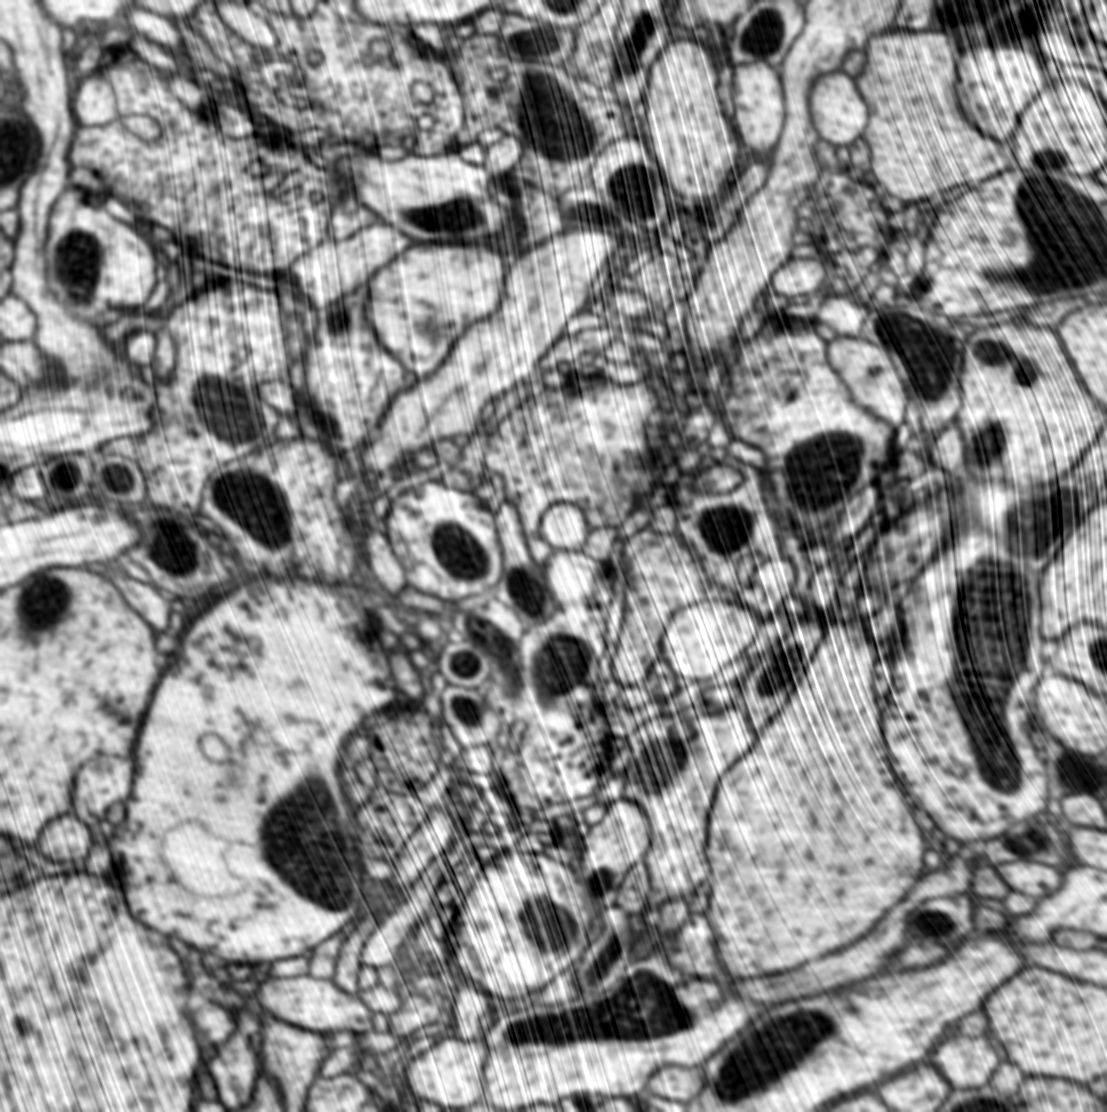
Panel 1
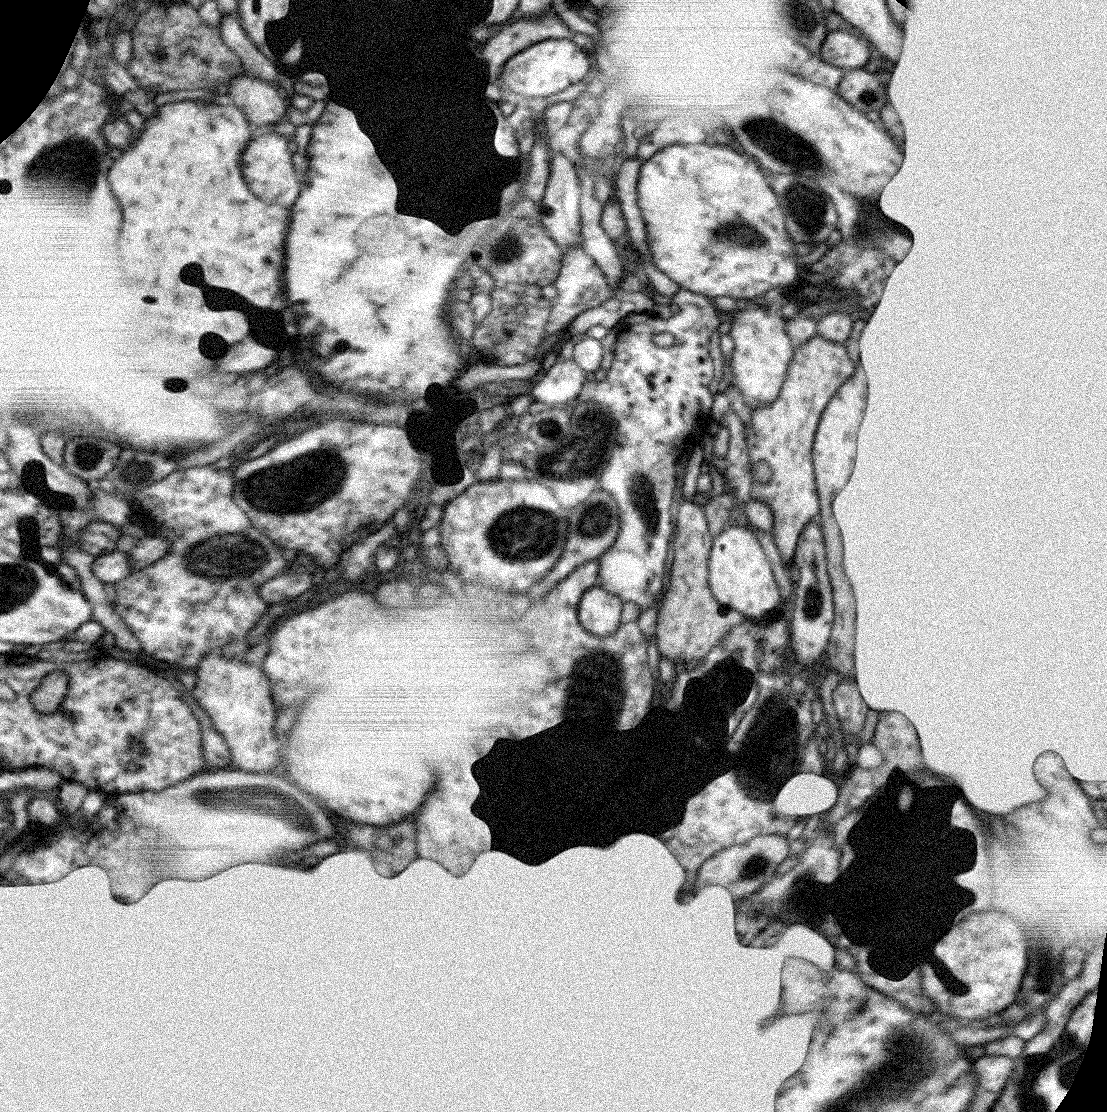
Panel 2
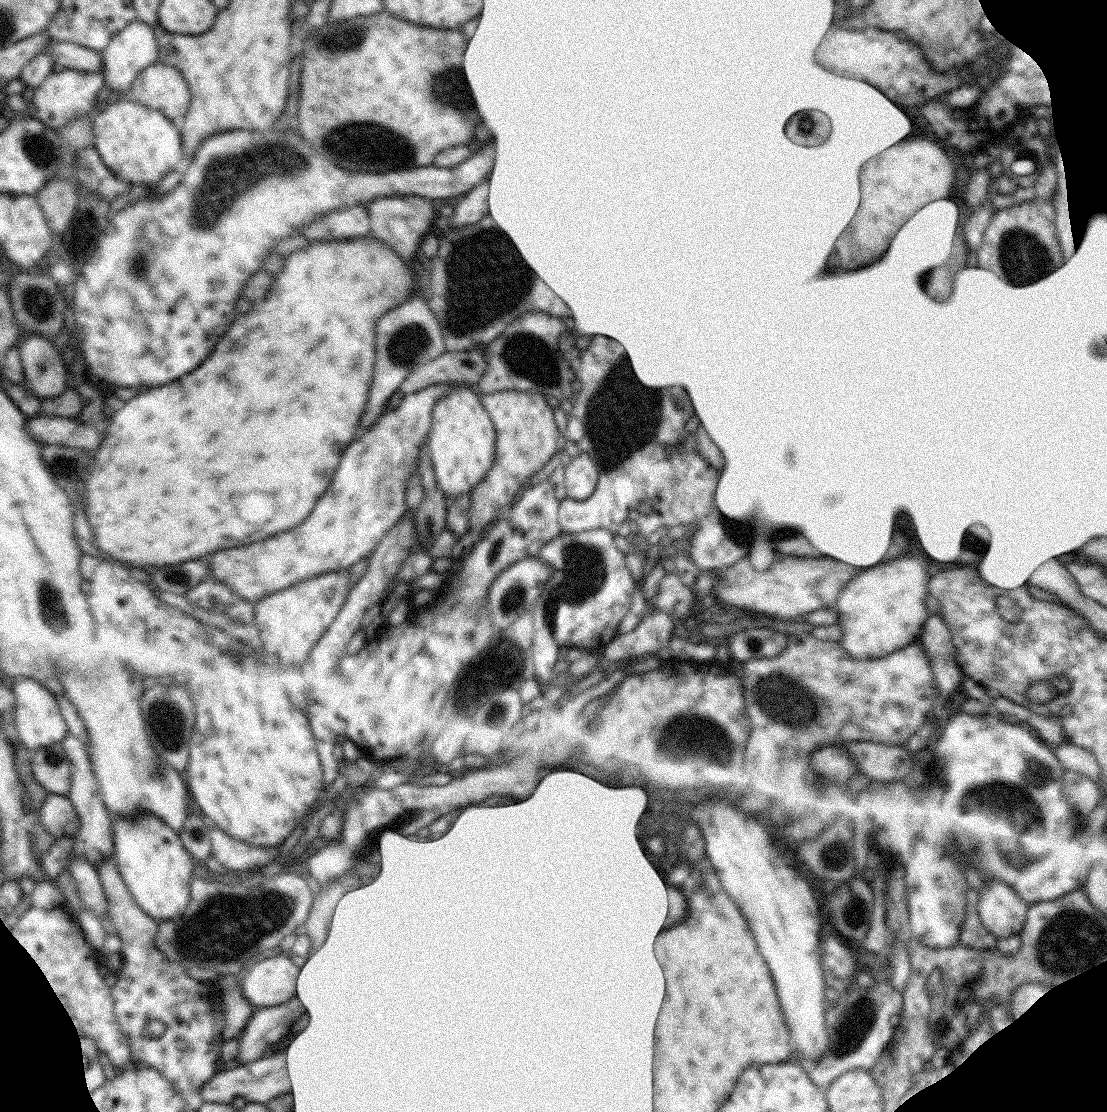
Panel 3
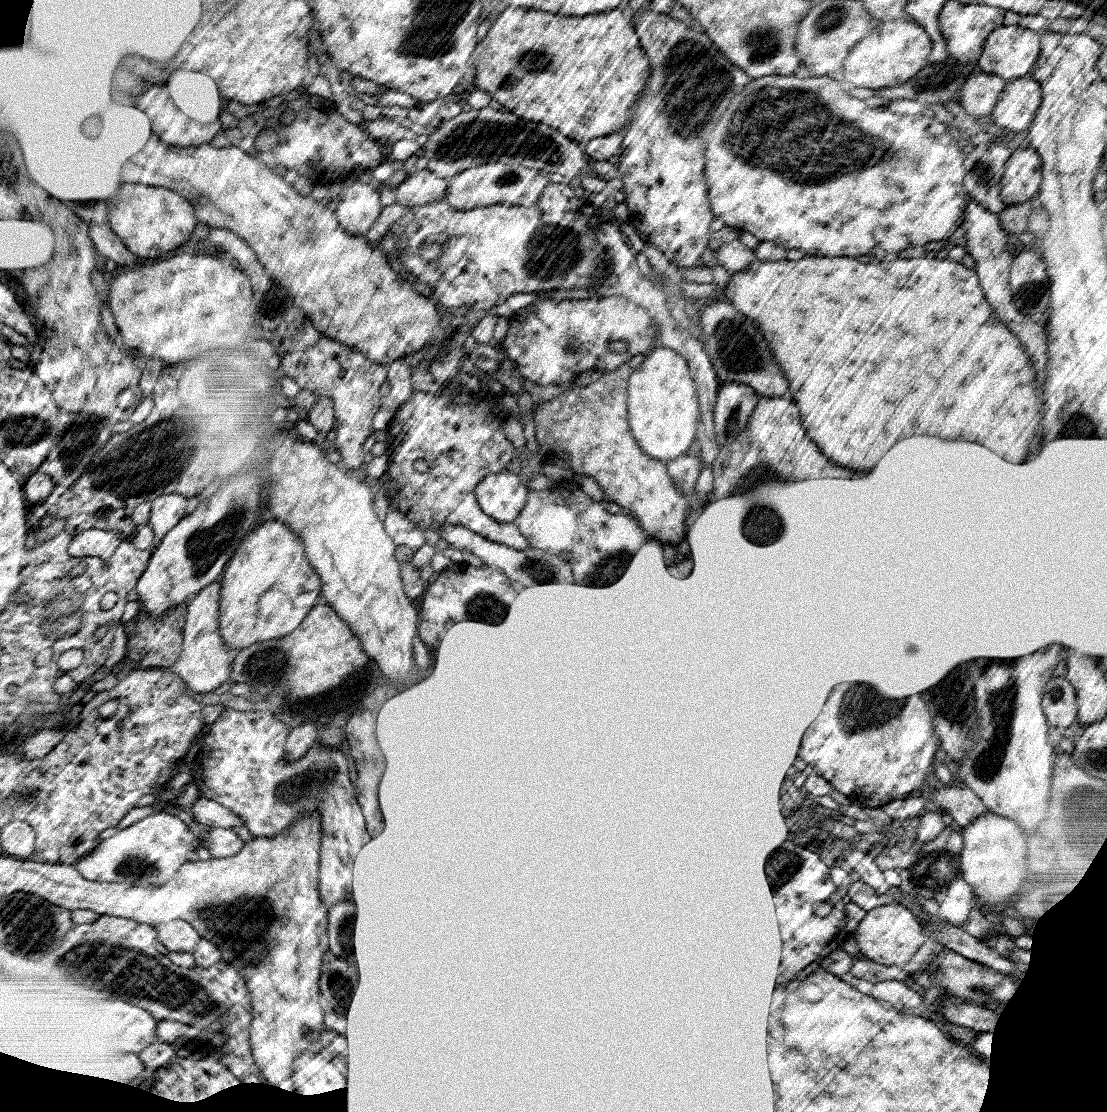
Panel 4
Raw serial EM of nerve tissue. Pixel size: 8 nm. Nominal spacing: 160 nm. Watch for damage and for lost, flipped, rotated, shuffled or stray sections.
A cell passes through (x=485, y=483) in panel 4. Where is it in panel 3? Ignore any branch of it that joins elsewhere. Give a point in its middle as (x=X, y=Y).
(x=580, y=478)

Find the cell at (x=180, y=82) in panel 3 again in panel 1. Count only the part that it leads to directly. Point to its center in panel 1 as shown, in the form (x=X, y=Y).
(x=1090, y=657)

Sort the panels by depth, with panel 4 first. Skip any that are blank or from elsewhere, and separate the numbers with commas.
4, 1, 2, 3

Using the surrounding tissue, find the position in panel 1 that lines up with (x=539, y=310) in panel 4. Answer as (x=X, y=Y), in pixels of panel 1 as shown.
(x=759, y=481)

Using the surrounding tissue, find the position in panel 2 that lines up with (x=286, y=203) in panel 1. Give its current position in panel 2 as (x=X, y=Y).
(x=145, y=741)

